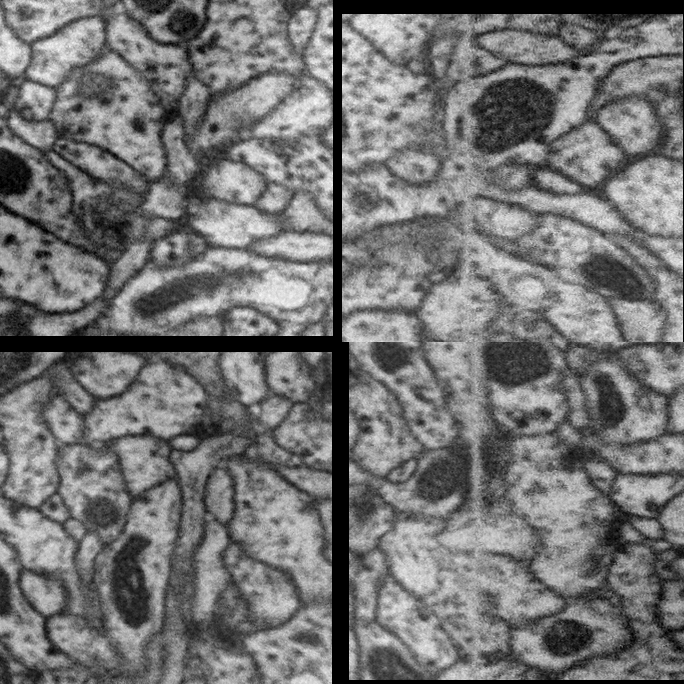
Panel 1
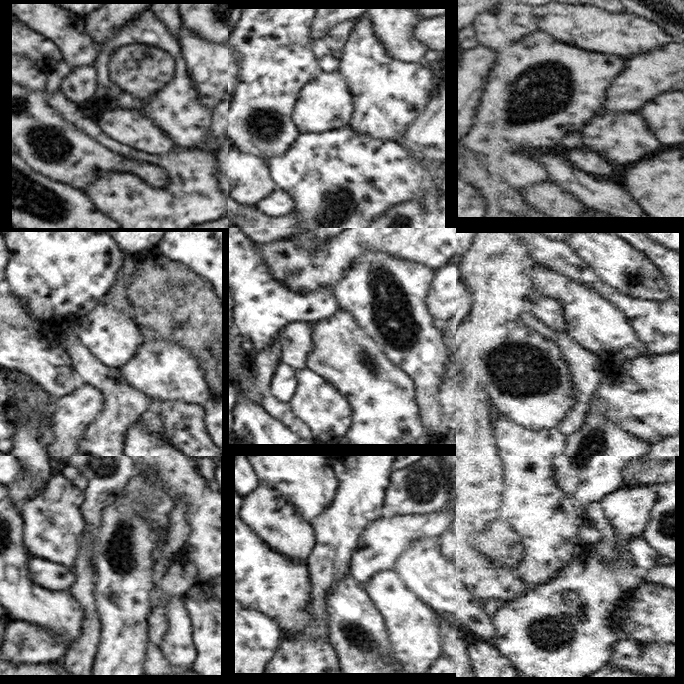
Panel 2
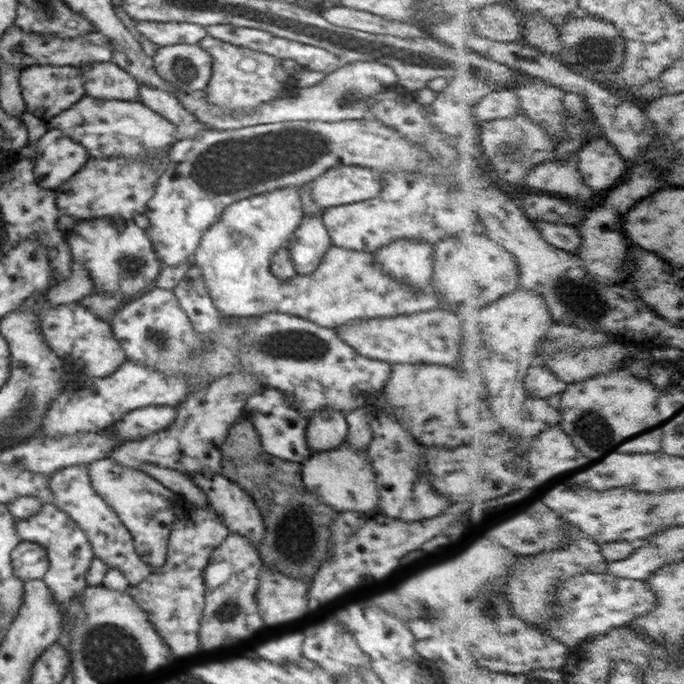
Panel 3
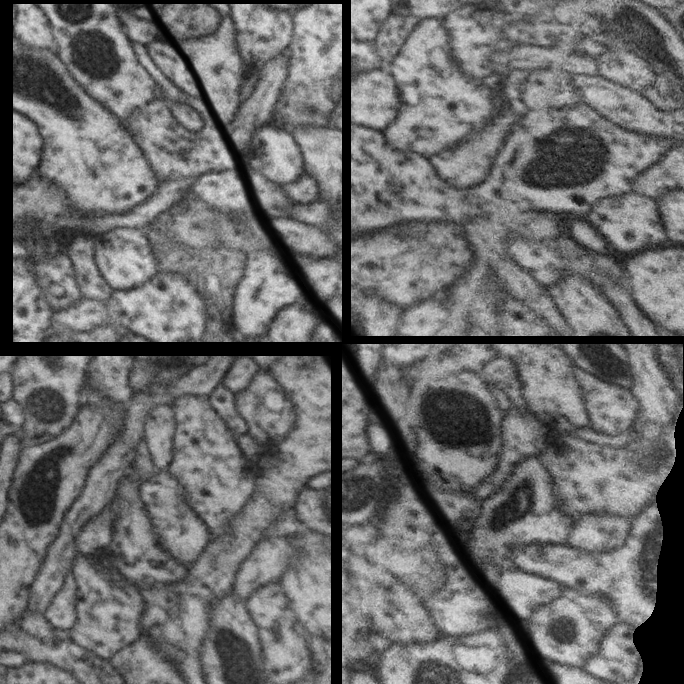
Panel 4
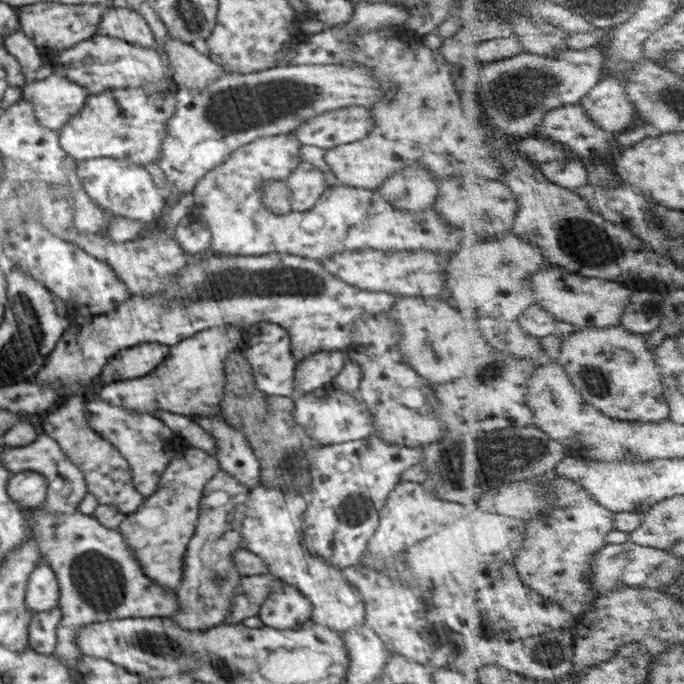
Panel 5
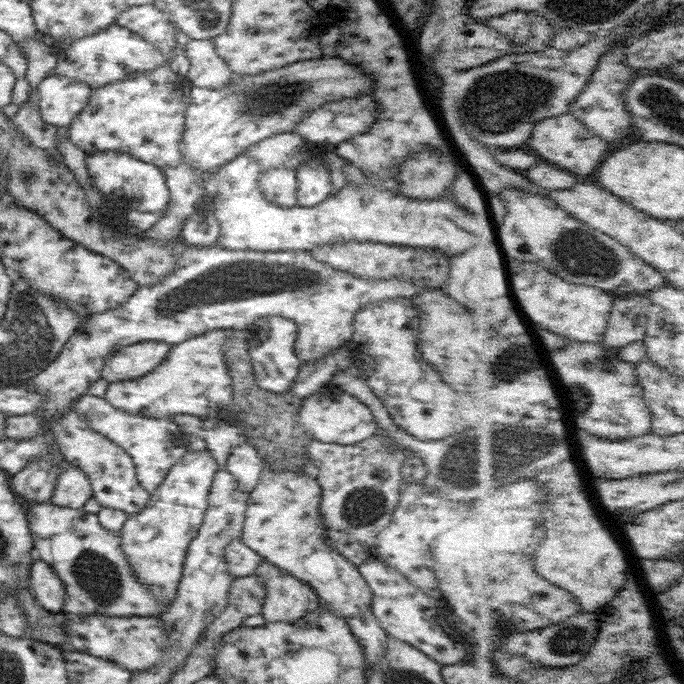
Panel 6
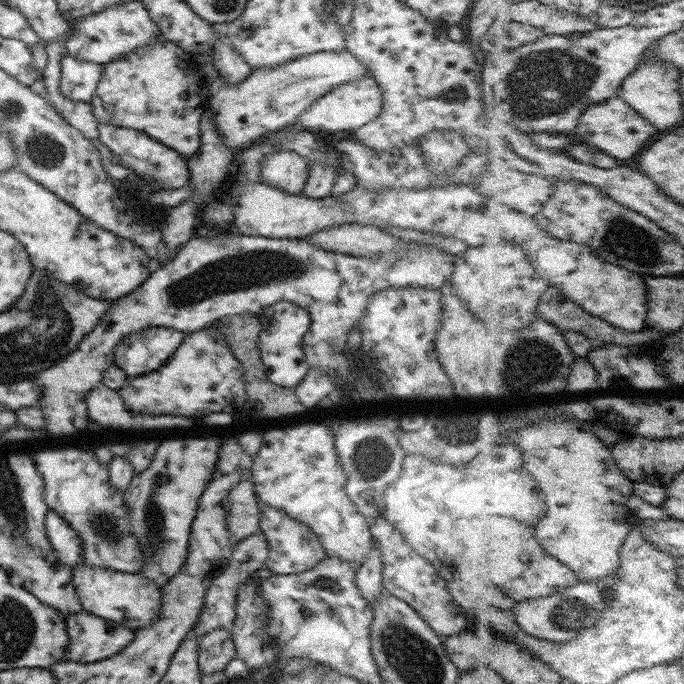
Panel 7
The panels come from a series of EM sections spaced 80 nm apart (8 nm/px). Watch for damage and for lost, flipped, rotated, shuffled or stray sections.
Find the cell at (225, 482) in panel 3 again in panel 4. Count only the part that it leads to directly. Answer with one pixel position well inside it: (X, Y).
(159, 426)

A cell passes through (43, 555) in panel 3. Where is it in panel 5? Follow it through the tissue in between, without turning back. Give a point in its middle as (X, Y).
(28, 490)

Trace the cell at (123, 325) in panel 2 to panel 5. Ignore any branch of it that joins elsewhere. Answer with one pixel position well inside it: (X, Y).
(136, 362)

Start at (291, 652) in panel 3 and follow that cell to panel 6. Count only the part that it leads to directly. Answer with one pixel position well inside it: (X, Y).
(286, 599)

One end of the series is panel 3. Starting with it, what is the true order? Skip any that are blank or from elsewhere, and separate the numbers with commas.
3, 5, 6, 7, 1, 4, 2

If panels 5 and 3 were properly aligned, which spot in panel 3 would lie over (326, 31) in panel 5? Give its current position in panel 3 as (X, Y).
(318, 86)

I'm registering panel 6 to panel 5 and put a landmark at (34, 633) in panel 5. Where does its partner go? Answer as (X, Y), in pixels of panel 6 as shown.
(37, 632)

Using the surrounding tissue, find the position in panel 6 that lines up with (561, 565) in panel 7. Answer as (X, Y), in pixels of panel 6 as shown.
(563, 591)

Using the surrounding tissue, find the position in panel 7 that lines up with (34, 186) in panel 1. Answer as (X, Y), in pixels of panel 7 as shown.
(71, 166)

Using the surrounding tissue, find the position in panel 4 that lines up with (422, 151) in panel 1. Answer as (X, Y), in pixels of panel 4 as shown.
(470, 163)

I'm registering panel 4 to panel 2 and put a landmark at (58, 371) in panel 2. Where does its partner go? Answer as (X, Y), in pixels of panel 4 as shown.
(56, 280)

